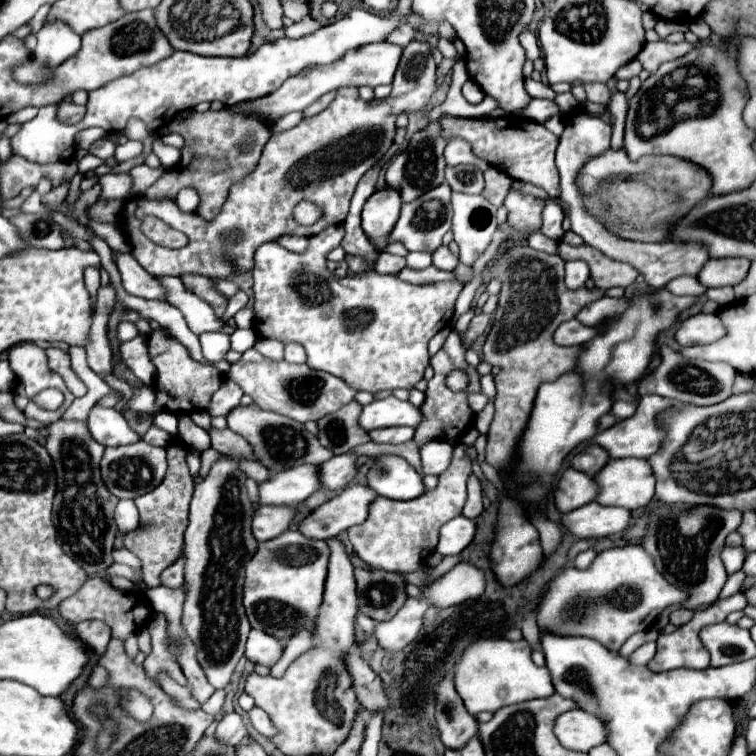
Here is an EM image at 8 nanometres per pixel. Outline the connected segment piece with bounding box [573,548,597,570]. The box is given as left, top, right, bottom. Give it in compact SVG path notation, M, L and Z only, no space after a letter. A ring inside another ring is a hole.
M589 548L589 550L585 550L585 552L581 552L577 555L573 566L575 568L581 568L581 570L585 570L591 562L593 562L593 558L597 556L597 552L593 550L593 548Z

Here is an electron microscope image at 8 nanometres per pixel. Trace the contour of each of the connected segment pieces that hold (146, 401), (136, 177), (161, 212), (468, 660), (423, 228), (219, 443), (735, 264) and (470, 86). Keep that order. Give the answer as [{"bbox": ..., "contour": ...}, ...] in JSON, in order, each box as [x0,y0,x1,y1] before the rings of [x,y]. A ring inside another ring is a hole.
[{"bbox":[125,386,161,416],"contour":[[[141,386],[141,388],[133,390],[133,396],[125,404],[125,408],[127,410],[149,412],[151,416],[155,416],[155,414],[161,412],[161,408],[157,408],[157,404],[155,404],[155,396],[153,396],[153,388],[151,386]]]},{"bbox":[127,164,165,198],"contour":[[[141,164],[141,166],[135,166],[129,174],[131,174],[131,180],[133,180],[133,186],[127,194],[127,198],[133,198],[133,196],[143,196],[145,194],[145,188],[149,188],[161,174],[165,172],[165,168],[149,168],[147,164]]]},{"bbox":[119,40,435,280],"contour":[[[413,40],[403,48],[393,90],[385,100],[365,102],[359,98],[357,88],[339,88],[337,98],[321,114],[303,118],[295,128],[273,134],[263,148],[257,168],[245,176],[243,182],[231,188],[221,214],[213,222],[205,222],[197,214],[181,212],[173,200],[129,200],[119,222],[123,222],[121,228],[133,246],[133,256],[153,276],[201,274],[217,280],[251,270],[253,254],[259,244],[271,242],[283,234],[313,236],[329,224],[341,224],[349,212],[357,182],[391,148],[397,130],[397,116],[403,112],[421,112],[435,88],[435,62],[429,44]],[[301,200],[311,200],[323,208],[321,220],[313,226],[301,226],[293,218],[293,208]],[[145,216],[157,216],[171,228],[181,230],[189,238],[187,246],[173,250],[153,244],[141,232],[141,222]],[[229,230],[237,230],[239,238],[223,238],[223,234]]]},{"bbox":[455,640,555,714],"contour":[[[477,640],[469,644],[455,666],[455,686],[465,702],[469,714],[497,712],[503,706],[527,702],[533,698],[547,698],[555,692],[547,668],[539,668],[531,660],[531,646],[527,640]]]},{"bbox":[389,184,453,252],"contour":[[[441,184],[441,186],[425,192],[425,196],[419,196],[417,200],[403,204],[401,218],[393,226],[393,230],[389,234],[389,242],[401,242],[409,252],[413,252],[413,250],[435,252],[441,246],[443,234],[451,228],[451,218],[453,218],[451,188],[449,188],[449,184]]]},{"bbox":[209,428,255,460],"contour":[[[211,428],[209,430],[209,436],[211,436],[211,448],[215,448],[217,452],[235,452],[235,456],[243,456],[245,460],[255,460],[253,456],[253,448],[245,442],[245,438],[237,436],[235,432],[231,432],[229,428],[223,428],[223,430],[217,430],[217,428]]]},{"bbox":[699,258,751,288],"contour":[[[745,258],[709,260],[699,274],[699,282],[707,288],[711,288],[711,286],[735,286],[741,280],[745,280],[749,268],[751,268],[751,262]]]},{"bbox":[462,79,485,104],"contour":[[[469,79],[462,87],[462,94],[471,104],[478,104],[484,99],[485,93],[479,85],[472,79]]]}]

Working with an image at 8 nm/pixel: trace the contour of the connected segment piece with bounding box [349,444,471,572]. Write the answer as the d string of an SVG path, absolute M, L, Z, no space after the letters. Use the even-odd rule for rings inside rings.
M465 444L453 452L449 468L439 476L435 490L425 492L415 500L391 500L379 496L369 508L369 520L349 528L349 542L355 554L371 568L389 572L417 572L425 566L425 558L435 550L439 528L451 518L459 516L467 498L465 482L471 474L471 460L465 454Z

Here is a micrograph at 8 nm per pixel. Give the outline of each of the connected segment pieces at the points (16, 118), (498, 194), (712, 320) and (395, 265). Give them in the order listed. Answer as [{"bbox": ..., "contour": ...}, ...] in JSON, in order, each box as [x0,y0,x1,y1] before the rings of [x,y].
[{"bbox":[7,108,37,124],"contour":[[[23,108],[23,110],[13,112],[11,116],[7,116],[7,122],[9,124],[15,124],[15,122],[23,124],[23,122],[29,122],[31,118],[35,118],[35,116],[37,116],[37,108]]]},{"bbox":[481,166,511,208],"contour":[[[491,166],[491,168],[485,172],[485,188],[483,188],[481,194],[483,194],[495,208],[499,208],[499,206],[503,204],[505,196],[507,196],[509,186],[511,186],[511,178],[509,178],[503,170]]]},{"bbox":[675,314,725,346],"contour":[[[697,314],[687,318],[675,332],[675,338],[681,346],[711,344],[725,336],[725,326],[717,314]]]},{"bbox":[375,252,405,274],"contour":[[[381,252],[377,262],[375,262],[375,270],[379,274],[399,274],[403,268],[405,268],[405,258],[391,256],[391,254],[385,254],[385,252]]]}]

